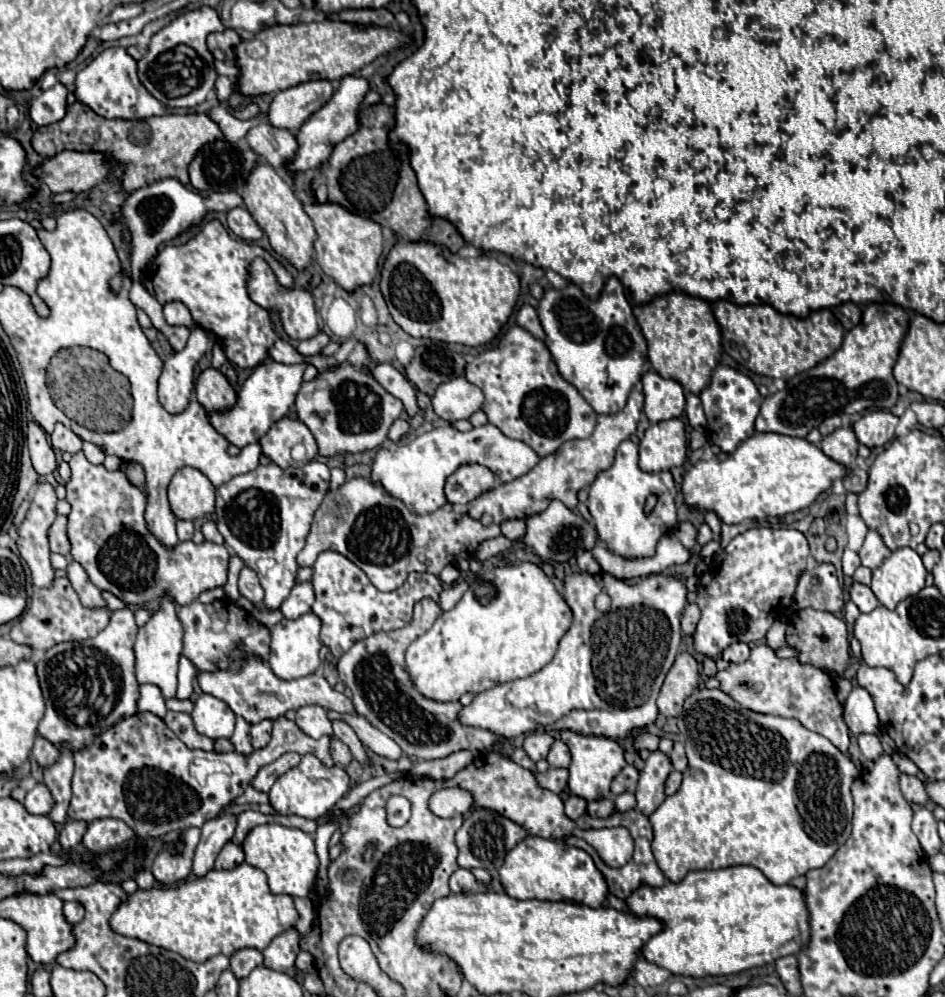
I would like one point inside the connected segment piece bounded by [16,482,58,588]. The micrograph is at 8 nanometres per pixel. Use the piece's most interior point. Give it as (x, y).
(32, 543)

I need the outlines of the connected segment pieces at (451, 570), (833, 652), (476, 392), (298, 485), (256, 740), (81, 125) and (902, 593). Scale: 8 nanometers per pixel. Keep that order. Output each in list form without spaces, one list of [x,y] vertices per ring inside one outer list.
[[[448,564],[448,566],[440,572],[440,580],[442,580],[444,584],[454,584],[458,578],[460,578],[460,570],[454,564]]]
[[[804,608],[804,610],[798,610],[790,618],[790,624],[794,626],[796,632],[786,632],[786,640],[788,640],[790,646],[798,648],[798,652],[800,652],[798,660],[800,662],[812,664],[812,666],[816,666],[820,670],[826,670],[826,672],[836,672],[836,674],[844,672],[844,668],[848,666],[848,660],[850,660],[848,630],[846,630],[844,620],[836,618],[830,612],[822,612],[822,610],[814,610],[814,608]]]
[[[462,376],[452,378],[452,382],[442,382],[432,396],[432,408],[442,420],[470,418],[472,412],[480,410],[482,402],[482,390]]]
[[[318,460],[308,462],[302,468],[280,468],[274,462],[258,466],[256,470],[234,476],[222,484],[216,492],[216,526],[224,536],[228,548],[238,554],[246,566],[260,572],[260,564],[274,560],[274,568],[266,570],[260,578],[266,598],[262,608],[278,610],[280,602],[288,598],[292,586],[296,586],[298,562],[296,556],[304,548],[310,532],[314,512],[318,510],[330,484],[330,468]]]
[[[260,720],[260,722],[252,724],[250,736],[252,736],[254,748],[264,748],[270,742],[270,736],[272,736],[272,720]]]
[[[76,102],[68,106],[66,116],[60,122],[38,128],[32,136],[32,146],[38,154],[50,158],[54,152],[98,150],[112,156],[124,168],[122,188],[132,192],[164,178],[178,178],[184,186],[190,186],[188,166],[192,158],[208,144],[226,140],[220,126],[208,114],[166,114],[152,116],[148,120],[106,120],[92,112],[88,106]]]
[[[912,548],[894,550],[874,572],[872,572],[872,592],[882,606],[894,610],[898,602],[924,588],[926,568],[922,558]]]

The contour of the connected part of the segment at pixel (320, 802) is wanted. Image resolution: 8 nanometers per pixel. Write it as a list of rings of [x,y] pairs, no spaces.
[[[304,754],[300,764],[290,768],[286,774],[282,774],[276,784],[270,790],[270,804],[274,806],[276,812],[280,814],[296,814],[296,816],[304,816],[304,818],[312,818],[316,820],[318,816],[326,814],[340,798],[344,798],[344,794],[348,794],[350,786],[348,786],[350,778],[344,772],[344,768],[334,766],[334,768],[326,768],[314,754]]]

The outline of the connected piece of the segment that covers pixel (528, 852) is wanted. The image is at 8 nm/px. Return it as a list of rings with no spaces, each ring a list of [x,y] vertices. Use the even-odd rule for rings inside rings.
[[[526,836],[504,858],[498,870],[500,884],[506,894],[518,900],[564,900],[598,908],[606,904],[608,888],[604,876],[594,866],[592,858],[574,846],[566,846],[560,840],[546,840],[540,836]]]

